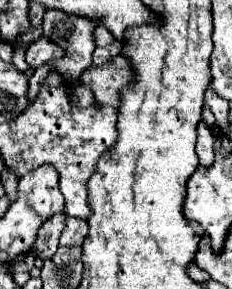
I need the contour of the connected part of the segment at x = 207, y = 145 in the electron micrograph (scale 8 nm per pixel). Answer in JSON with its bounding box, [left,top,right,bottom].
[196,121,214,165]

